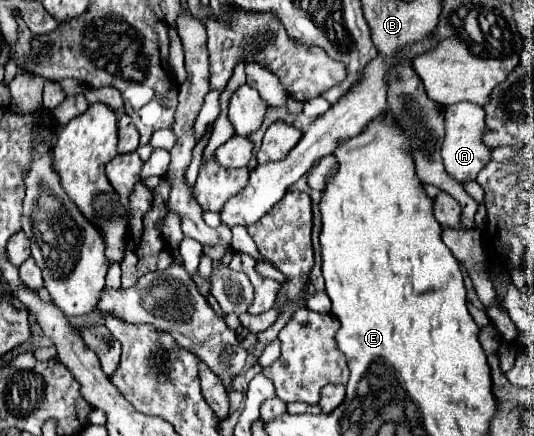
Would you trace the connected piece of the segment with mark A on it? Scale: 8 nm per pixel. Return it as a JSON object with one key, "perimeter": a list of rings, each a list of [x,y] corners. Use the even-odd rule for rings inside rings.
{"perimeter":[[[458,103],[446,109],[444,115],[444,125],[446,125],[446,137],[442,143],[442,163],[446,173],[456,179],[458,183],[466,181],[476,181],[478,173],[488,165],[492,149],[484,145],[482,135],[486,133],[486,123],[484,123],[484,109],[476,107],[472,103]]]}

